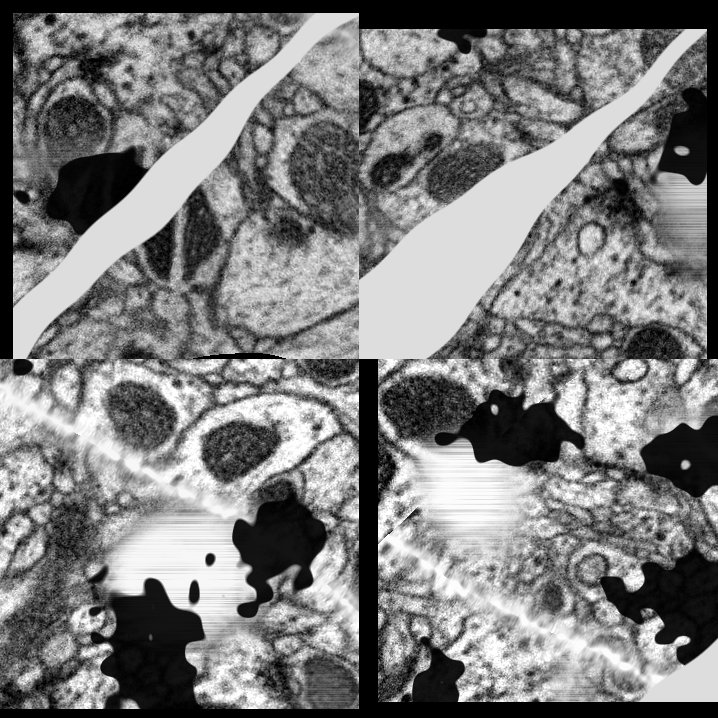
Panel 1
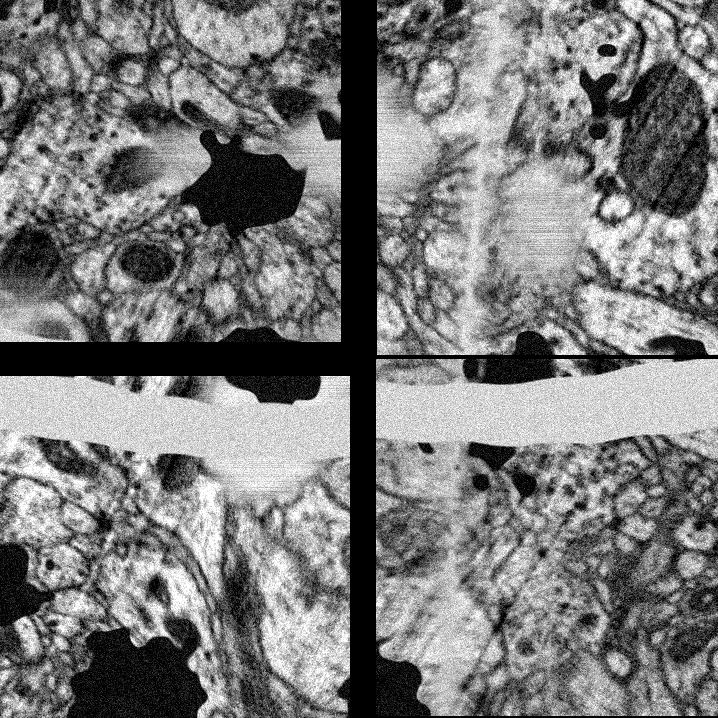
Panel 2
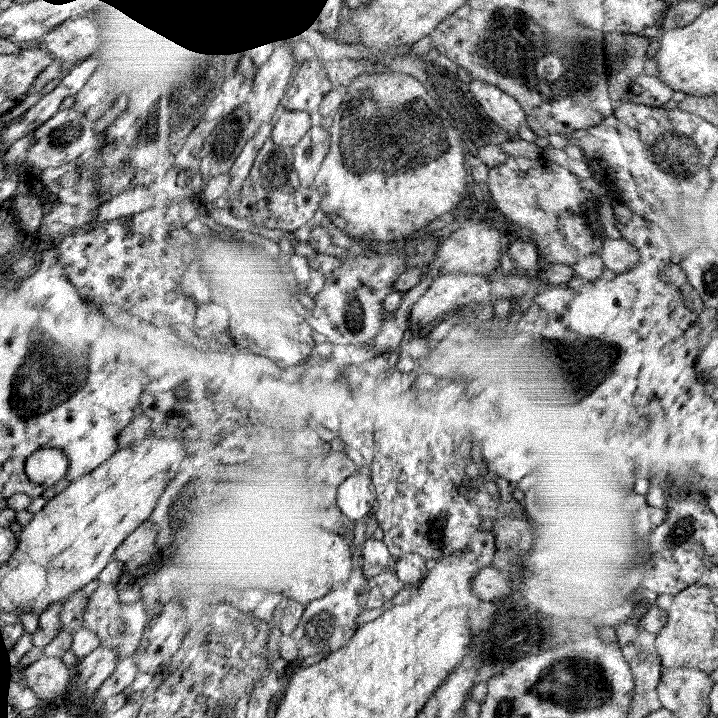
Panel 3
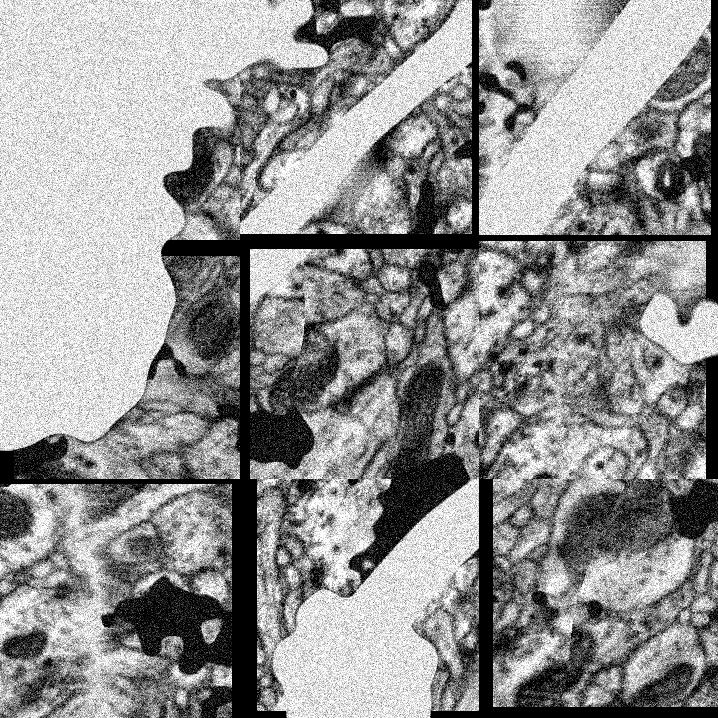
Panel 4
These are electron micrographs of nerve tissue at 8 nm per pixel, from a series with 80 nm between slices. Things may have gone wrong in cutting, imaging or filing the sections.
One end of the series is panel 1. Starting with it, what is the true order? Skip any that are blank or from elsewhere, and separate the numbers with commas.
1, 4, 2, 3

